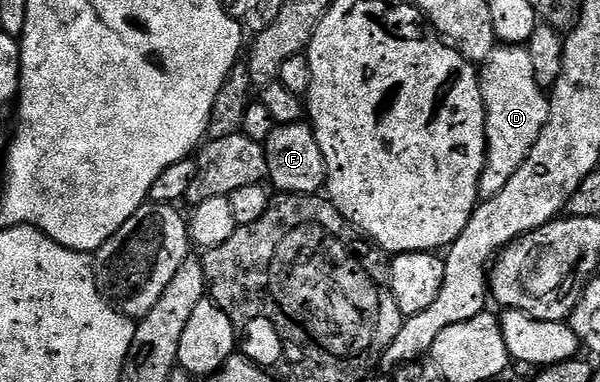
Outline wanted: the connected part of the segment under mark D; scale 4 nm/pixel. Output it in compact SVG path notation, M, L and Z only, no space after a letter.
M525 46L494 47L480 69L481 93L485 103L485 169L481 175L482 197L499 194L507 182L523 166L529 151L539 142L549 117L549 97L542 81L535 76L531 54Z

